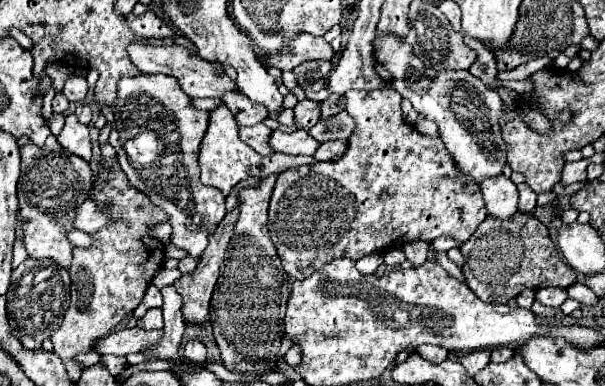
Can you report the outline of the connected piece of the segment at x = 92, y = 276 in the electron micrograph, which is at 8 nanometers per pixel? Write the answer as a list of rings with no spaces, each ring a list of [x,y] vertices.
[[[101,159],[89,199],[93,199],[99,209],[105,209],[105,213],[113,217],[113,223],[91,233],[91,247],[73,249],[73,261],[69,265],[71,307],[67,309],[59,331],[51,335],[55,353],[63,361],[73,361],[79,353],[89,353],[93,341],[107,335],[127,313],[137,309],[153,275],[165,261],[165,245],[153,235],[155,225],[167,223],[165,211],[153,205],[145,193],[129,185],[117,159],[111,159],[109,165]]]

